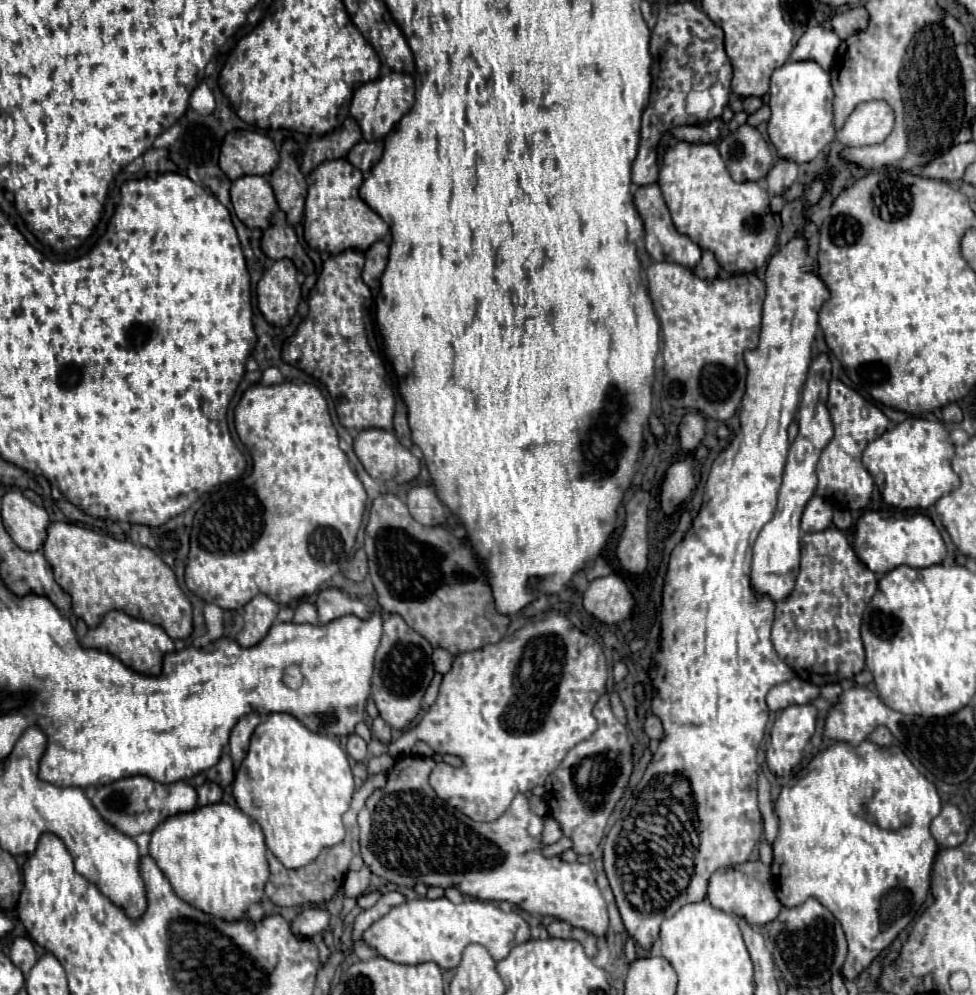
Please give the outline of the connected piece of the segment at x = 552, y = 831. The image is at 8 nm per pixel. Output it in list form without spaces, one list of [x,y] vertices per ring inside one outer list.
[[[548,816],[548,818],[544,818],[544,832],[542,832],[542,840],[546,842],[546,844],[554,844],[554,842],[558,842],[560,838],[562,838],[562,828],[560,828],[560,824],[552,818],[552,816]]]

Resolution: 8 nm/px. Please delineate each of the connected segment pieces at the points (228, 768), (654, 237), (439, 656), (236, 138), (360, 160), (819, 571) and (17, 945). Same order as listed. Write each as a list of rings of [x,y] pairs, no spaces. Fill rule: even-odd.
[[[224,754],[220,758],[220,762],[206,772],[206,776],[208,776],[208,780],[216,782],[222,788],[230,786],[230,782],[234,780],[234,766],[232,766],[232,760],[228,758],[228,754]]]
[[[648,184],[648,186],[640,186],[638,192],[634,194],[634,204],[644,220],[644,230],[646,230],[646,252],[650,254],[650,258],[654,262],[680,262],[682,266],[688,266],[688,268],[694,268],[696,262],[700,260],[700,246],[694,244],[686,234],[680,234],[674,224],[672,224],[672,218],[670,218],[670,212],[668,212],[668,206],[662,198],[662,192],[658,188],[658,184]]]
[[[436,648],[434,654],[432,654],[432,662],[434,662],[434,666],[436,666],[436,672],[446,674],[446,672],[452,668],[452,658],[454,658],[454,656],[452,656],[448,650]]]
[[[234,130],[226,134],[220,150],[220,168],[230,180],[246,174],[268,176],[276,166],[278,150],[266,134],[252,130]]]
[[[362,140],[362,142],[358,142],[358,144],[348,152],[348,162],[362,172],[365,172],[379,161],[382,152],[383,149],[378,142]]]
[[[838,528],[804,534],[796,586],[786,600],[776,602],[772,626],[774,650],[802,680],[818,686],[842,684],[864,670],[860,622],[878,580],[852,552],[848,538]]]
[[[16,938],[10,948],[10,960],[24,972],[24,976],[32,970],[38,956],[30,938]]]

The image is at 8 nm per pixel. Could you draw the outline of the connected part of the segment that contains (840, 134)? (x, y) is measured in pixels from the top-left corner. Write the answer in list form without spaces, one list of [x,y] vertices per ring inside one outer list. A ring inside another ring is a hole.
[[[884,100],[862,102],[848,116],[842,130],[836,132],[836,140],[844,146],[870,146],[880,144],[892,132],[894,114]]]

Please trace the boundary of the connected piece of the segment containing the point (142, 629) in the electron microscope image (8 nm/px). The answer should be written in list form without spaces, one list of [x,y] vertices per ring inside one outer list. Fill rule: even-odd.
[[[108,612],[98,628],[88,630],[88,634],[80,640],[84,648],[98,648],[112,656],[116,656],[124,666],[130,670],[144,674],[144,676],[158,676],[162,672],[162,658],[164,654],[174,650],[172,638],[156,624],[150,624],[146,620],[136,620],[124,612]]]

